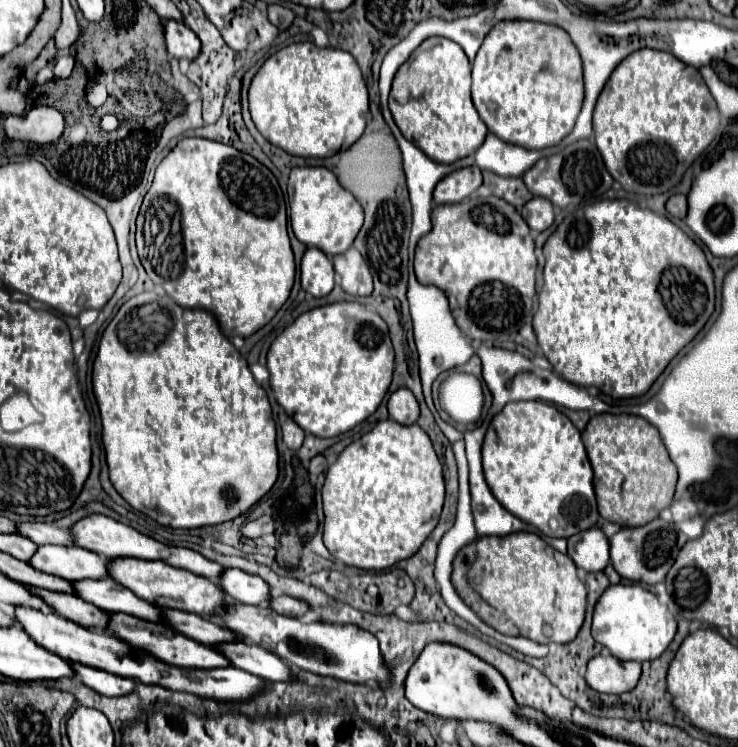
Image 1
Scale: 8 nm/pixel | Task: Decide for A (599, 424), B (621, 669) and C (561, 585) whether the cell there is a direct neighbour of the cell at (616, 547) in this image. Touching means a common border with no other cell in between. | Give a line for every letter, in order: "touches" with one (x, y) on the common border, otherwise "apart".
A: touches (640, 525)
B: apart
C: apart

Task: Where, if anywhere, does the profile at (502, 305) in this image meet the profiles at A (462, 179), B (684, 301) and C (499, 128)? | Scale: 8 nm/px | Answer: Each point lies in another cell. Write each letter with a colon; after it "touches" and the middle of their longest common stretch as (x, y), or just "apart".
A: touches (452, 203)
B: touches (534, 303)
C: apart

